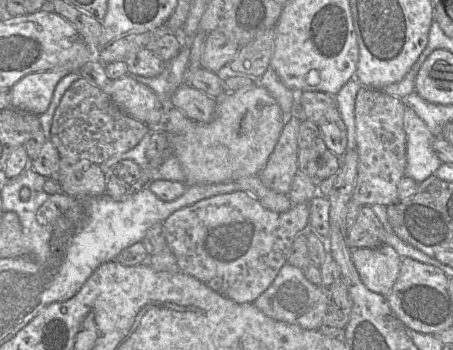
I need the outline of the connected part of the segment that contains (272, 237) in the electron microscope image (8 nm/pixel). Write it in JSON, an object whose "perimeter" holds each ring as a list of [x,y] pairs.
{"perimeter":[[[239,190],[202,199],[172,213],[164,222],[165,238],[182,272],[204,283],[217,294],[236,302],[255,301],[288,262],[295,237],[309,223],[309,203],[293,204],[286,212],[266,209],[249,193]]]}

